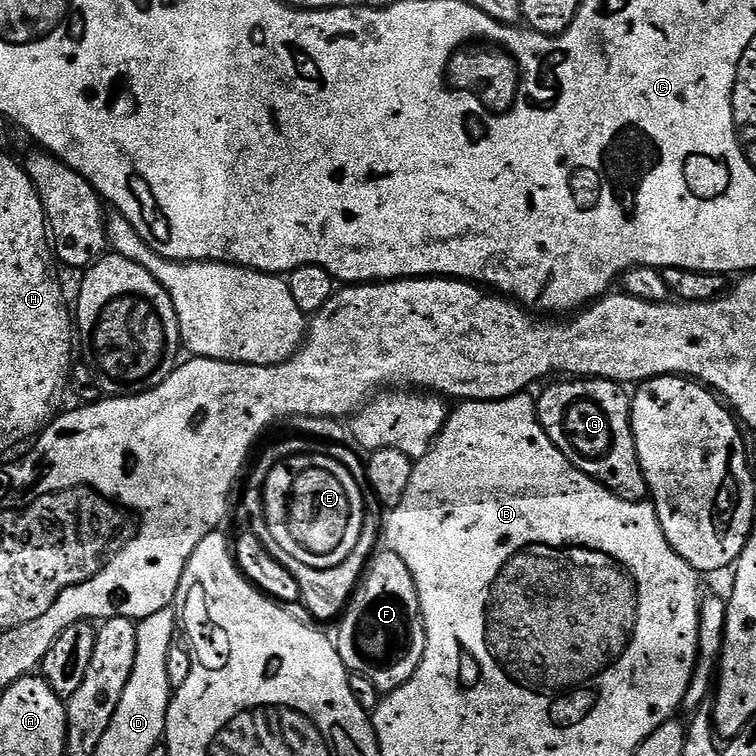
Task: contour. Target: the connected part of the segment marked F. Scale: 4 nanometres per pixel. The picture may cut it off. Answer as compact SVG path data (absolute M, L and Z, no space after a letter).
M377 551L368 561L339 624L340 633L334 636L334 643L342 662L349 673L357 672L370 678L382 694L410 682L422 662L422 654L426 654L426 630L418 590L414 578L410 578L410 570L406 570L406 562L393 552Z

